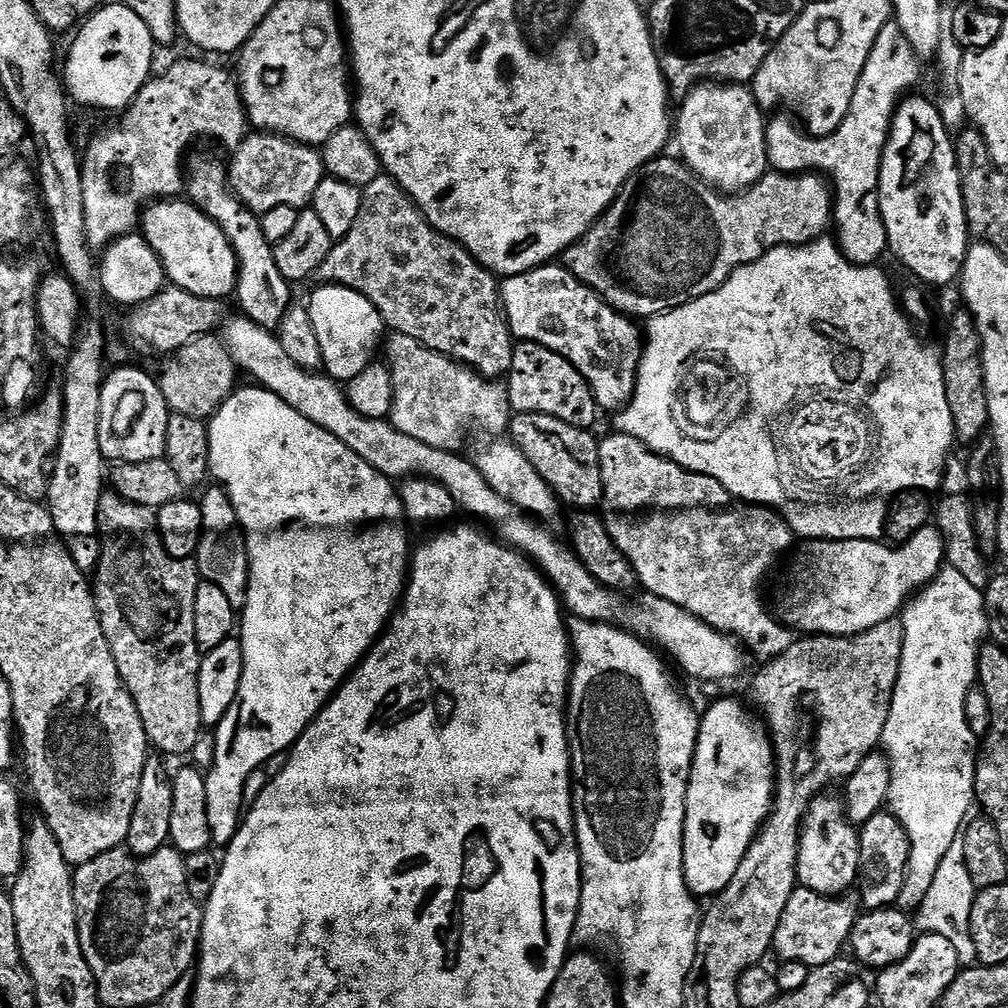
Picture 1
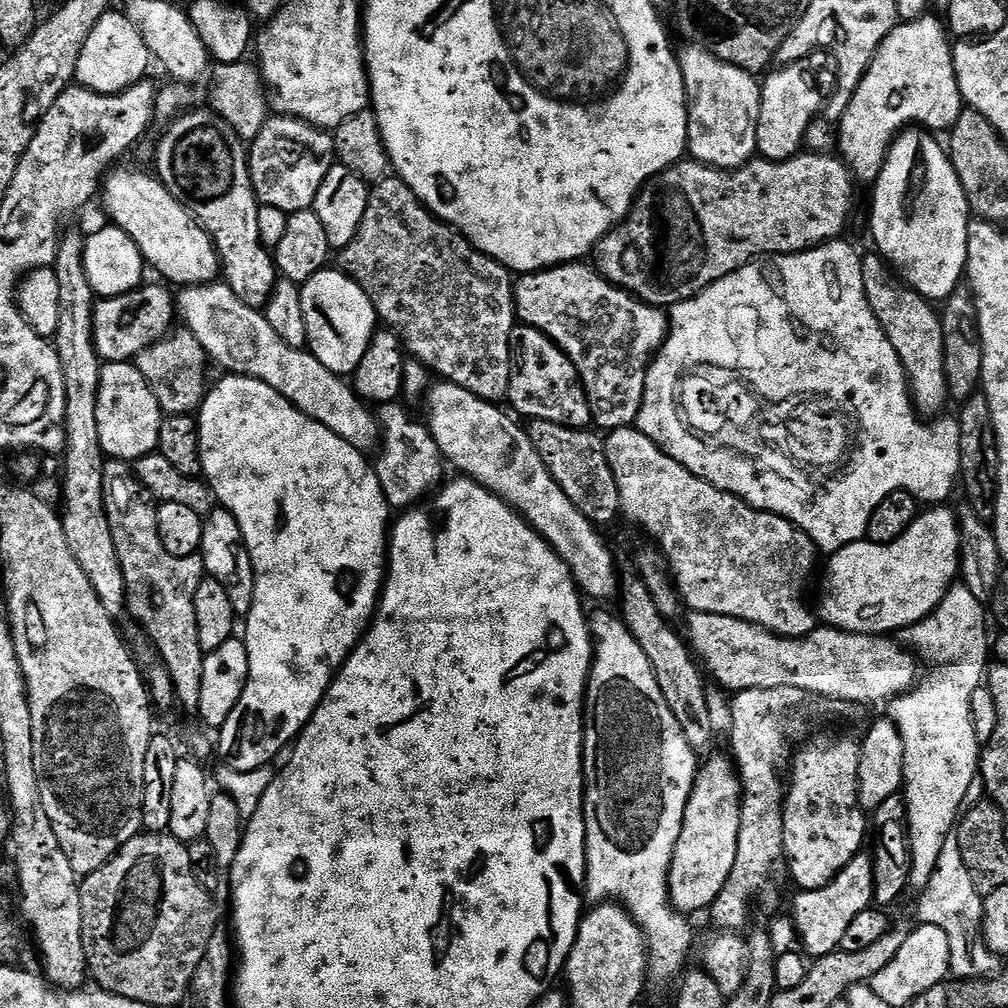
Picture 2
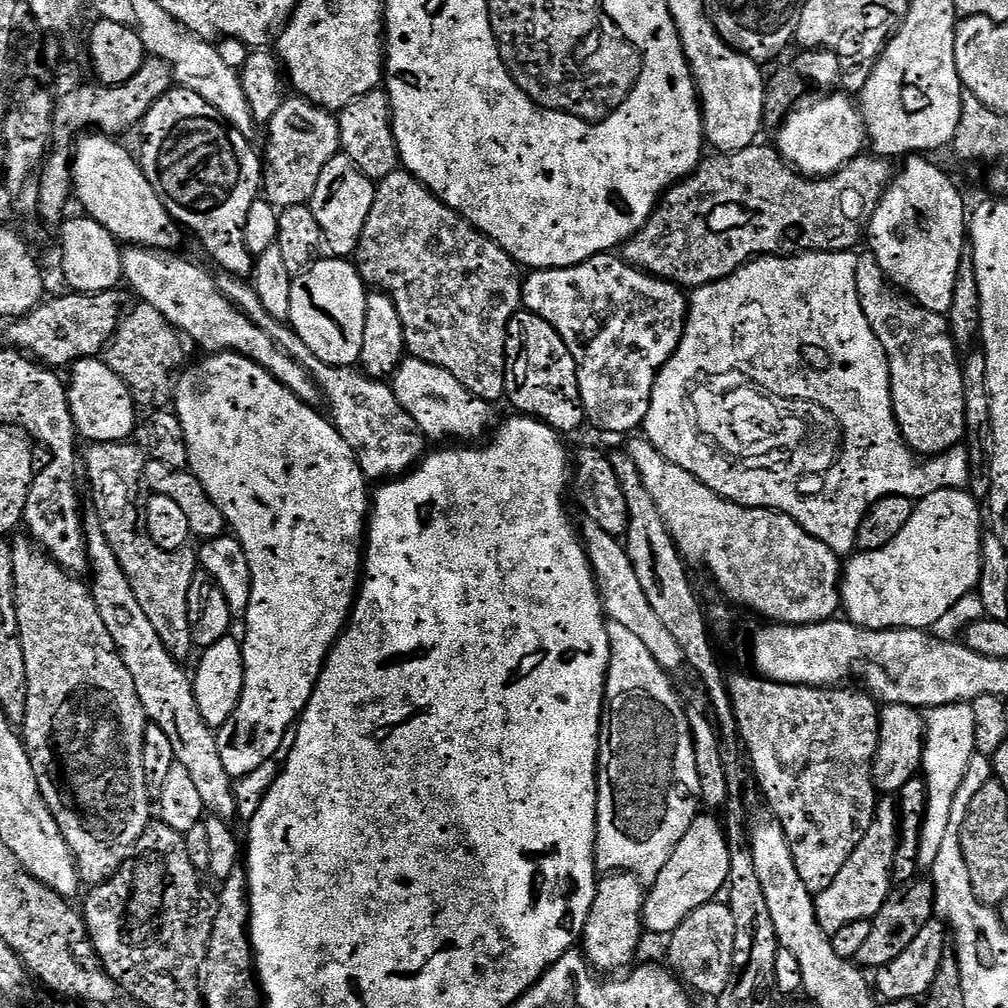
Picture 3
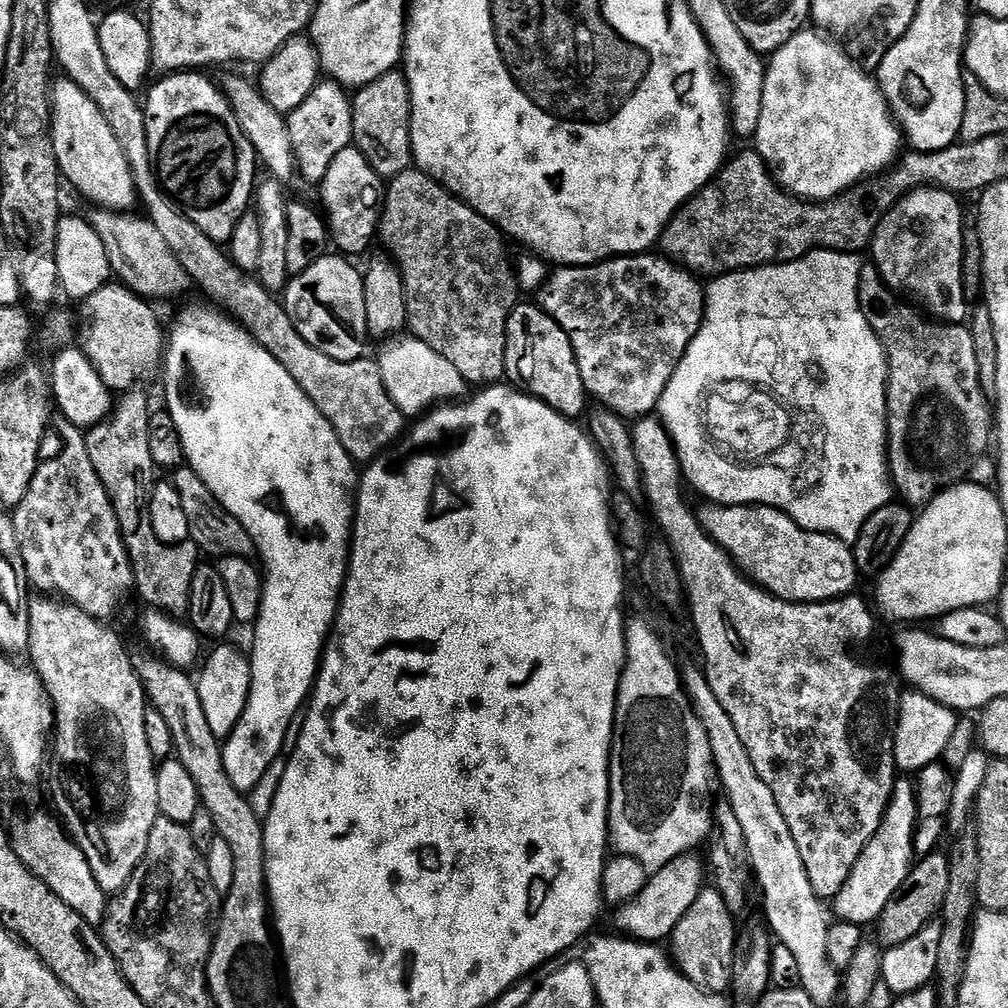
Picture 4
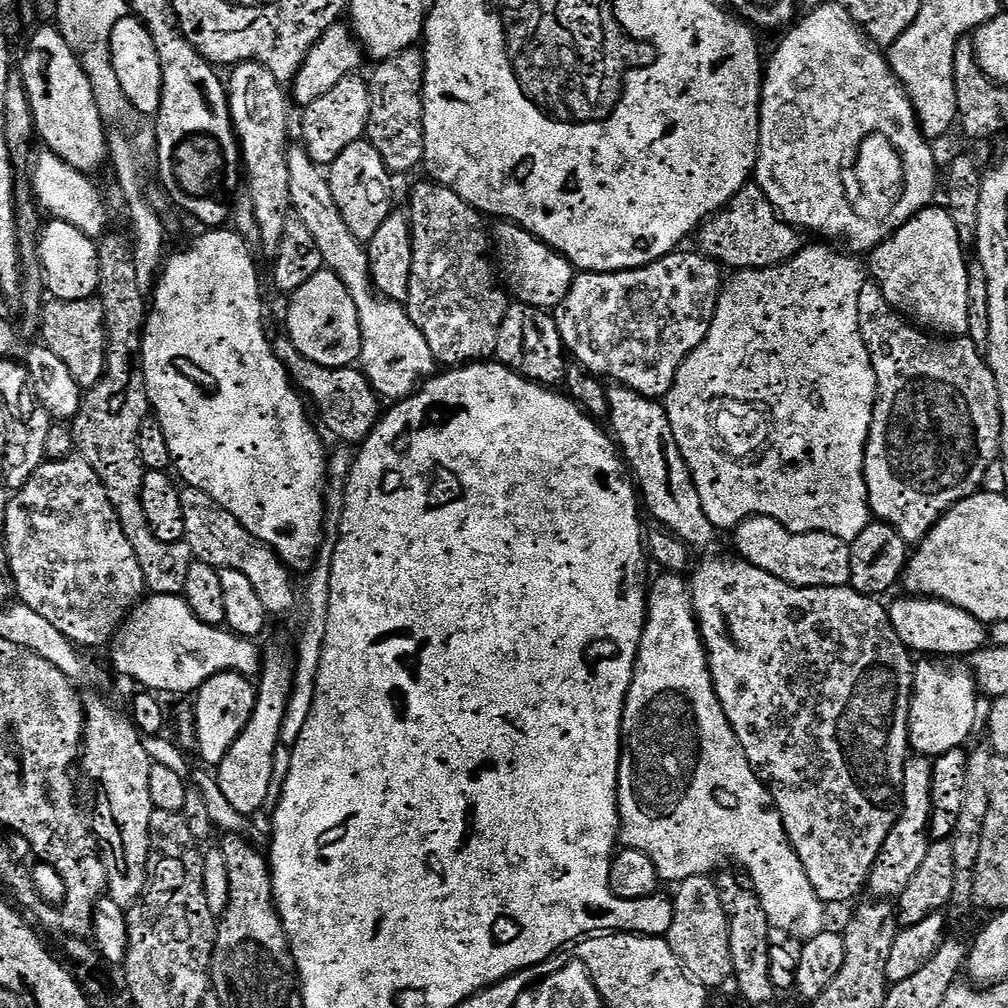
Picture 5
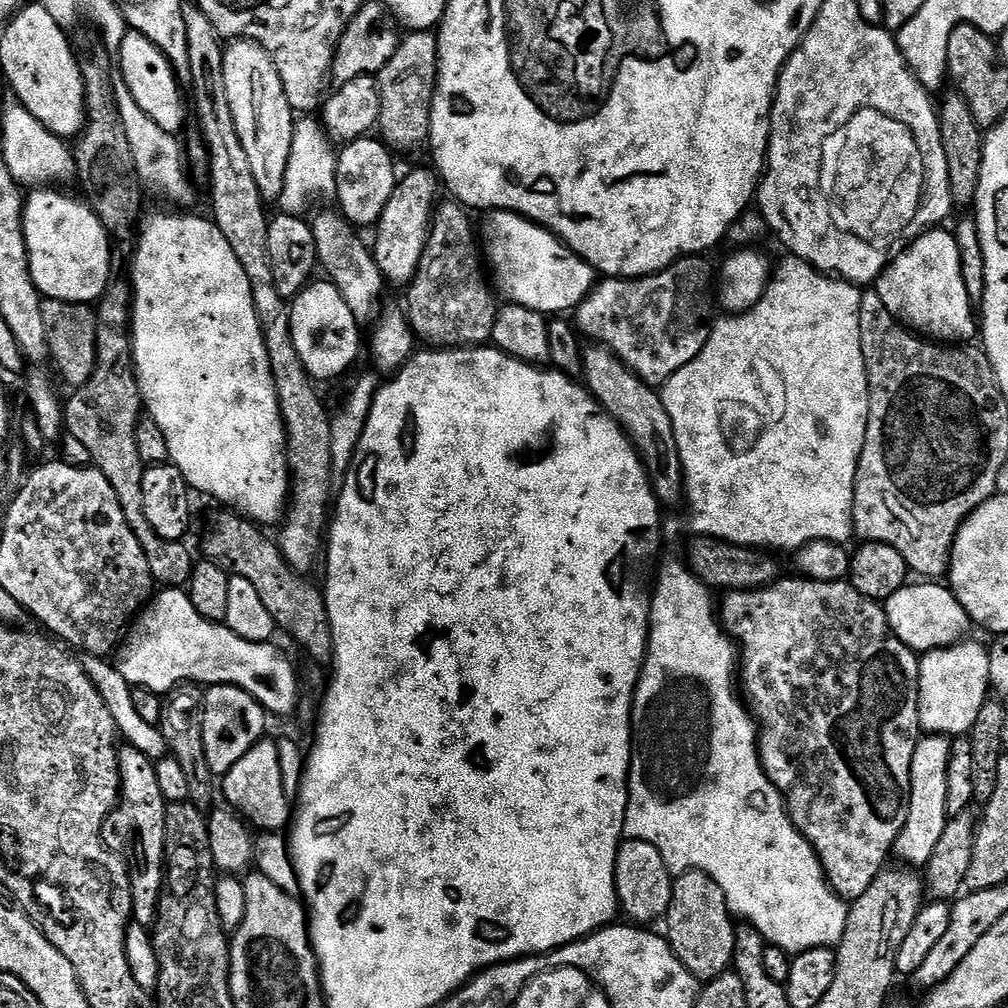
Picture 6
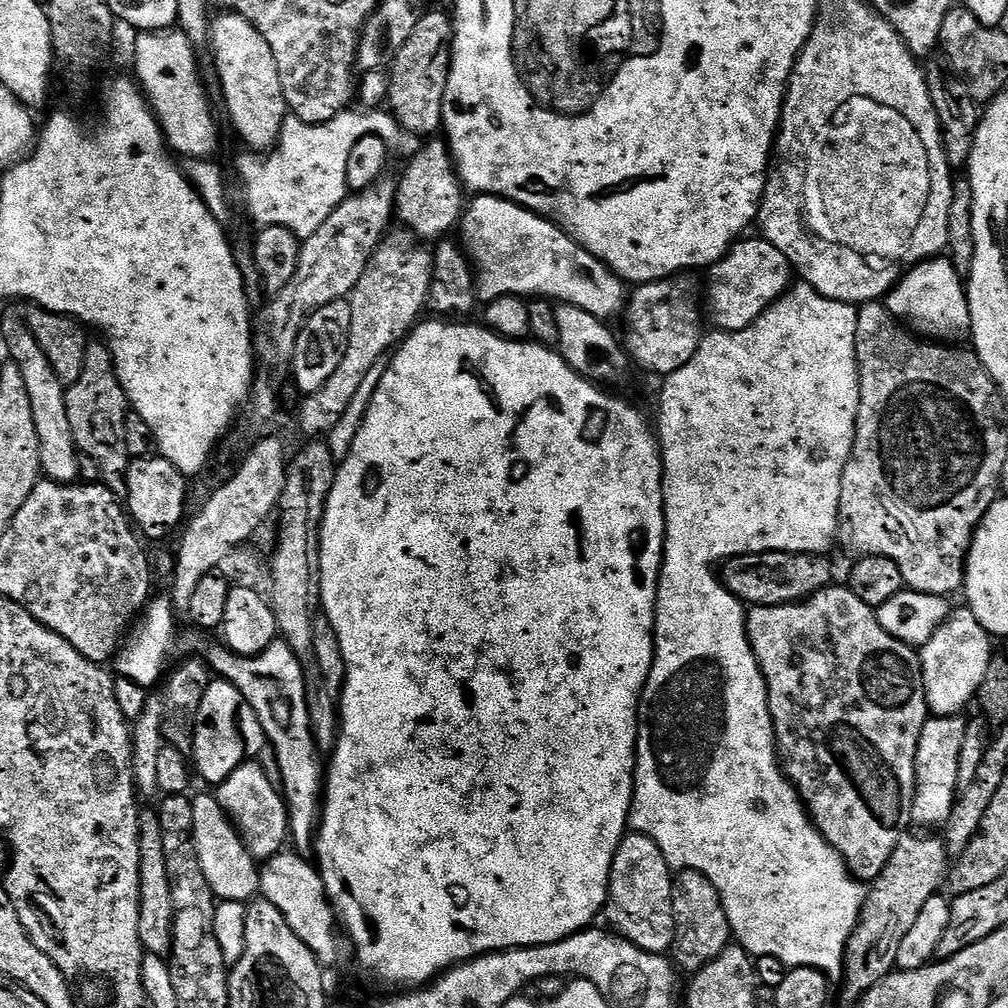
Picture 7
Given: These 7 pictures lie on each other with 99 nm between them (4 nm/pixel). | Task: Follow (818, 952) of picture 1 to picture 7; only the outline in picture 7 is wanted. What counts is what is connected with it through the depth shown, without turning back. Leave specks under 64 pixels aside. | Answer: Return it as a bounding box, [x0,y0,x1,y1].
[912,715,967,830]

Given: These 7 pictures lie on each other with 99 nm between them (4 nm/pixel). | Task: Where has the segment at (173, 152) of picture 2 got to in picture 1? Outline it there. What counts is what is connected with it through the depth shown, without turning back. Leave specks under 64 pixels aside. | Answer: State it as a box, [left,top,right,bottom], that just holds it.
[184,151,294,330]

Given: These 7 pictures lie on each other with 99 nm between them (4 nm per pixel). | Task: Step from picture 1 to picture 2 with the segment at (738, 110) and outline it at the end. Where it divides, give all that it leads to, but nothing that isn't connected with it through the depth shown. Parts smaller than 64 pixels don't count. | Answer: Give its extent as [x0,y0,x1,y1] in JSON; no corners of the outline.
[678,46,760,168]

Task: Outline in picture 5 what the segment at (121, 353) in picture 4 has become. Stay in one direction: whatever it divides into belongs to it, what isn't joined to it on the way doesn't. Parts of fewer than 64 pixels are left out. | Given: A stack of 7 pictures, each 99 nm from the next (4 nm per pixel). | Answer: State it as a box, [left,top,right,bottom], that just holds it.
[39,298,106,390]

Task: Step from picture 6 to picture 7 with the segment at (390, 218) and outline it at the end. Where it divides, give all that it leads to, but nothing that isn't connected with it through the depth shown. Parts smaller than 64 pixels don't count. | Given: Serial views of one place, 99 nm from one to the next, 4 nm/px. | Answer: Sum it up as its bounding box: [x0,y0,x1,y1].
[395,138,466,242]

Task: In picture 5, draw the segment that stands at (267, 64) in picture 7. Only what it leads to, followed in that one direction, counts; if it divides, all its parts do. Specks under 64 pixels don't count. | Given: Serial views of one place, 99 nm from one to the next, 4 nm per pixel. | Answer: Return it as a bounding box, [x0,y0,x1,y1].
[226,62,290,256]

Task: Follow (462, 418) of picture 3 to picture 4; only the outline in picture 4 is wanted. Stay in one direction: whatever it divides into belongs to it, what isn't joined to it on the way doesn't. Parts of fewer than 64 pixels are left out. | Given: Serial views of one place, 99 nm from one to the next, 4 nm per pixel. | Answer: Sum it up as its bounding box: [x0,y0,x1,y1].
[377,336,464,418]

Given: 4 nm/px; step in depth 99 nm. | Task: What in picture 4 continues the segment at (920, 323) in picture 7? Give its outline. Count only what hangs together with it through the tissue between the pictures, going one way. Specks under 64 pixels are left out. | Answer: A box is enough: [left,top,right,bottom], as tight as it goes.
[870,188,968,324]

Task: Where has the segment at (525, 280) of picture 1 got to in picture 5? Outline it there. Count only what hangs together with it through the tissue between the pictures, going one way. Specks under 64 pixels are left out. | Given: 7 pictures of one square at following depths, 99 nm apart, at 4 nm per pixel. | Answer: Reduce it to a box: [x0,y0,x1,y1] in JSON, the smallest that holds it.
[554,251,722,397]

